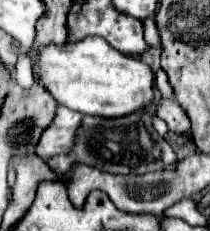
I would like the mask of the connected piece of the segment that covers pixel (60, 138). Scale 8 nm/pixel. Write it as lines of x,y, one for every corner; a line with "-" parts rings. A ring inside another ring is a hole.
60,105
52,125
46,129
46,135
42,135
36,153
40,157
70,153
74,139
76,139
76,131
82,125
82,117
84,117
82,113
66,109
64,105

